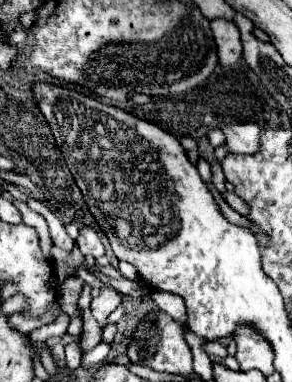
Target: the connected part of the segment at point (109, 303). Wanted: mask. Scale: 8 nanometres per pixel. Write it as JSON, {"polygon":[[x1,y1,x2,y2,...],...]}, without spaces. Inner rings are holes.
{"polygon":[[103,287,103,293,91,301,91,313,93,313,93,317,97,319,97,323,99,323,101,327,107,325,109,313,113,313,119,303,121,303,119,295,117,295,115,291,107,289,107,287]]}

